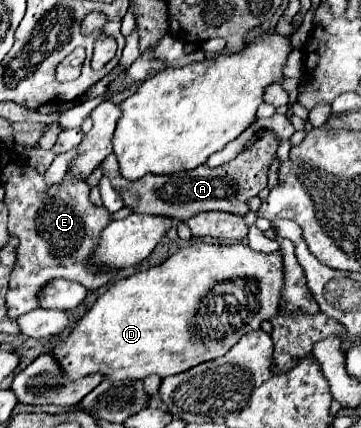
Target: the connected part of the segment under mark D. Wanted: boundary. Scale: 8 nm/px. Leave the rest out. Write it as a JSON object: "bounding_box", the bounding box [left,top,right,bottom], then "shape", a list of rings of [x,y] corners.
{"bounding_box":[51,243,283,381],"shape":[[[193,243],[185,249],[179,249],[177,253],[173,253],[167,261],[163,261],[161,265],[157,267],[151,267],[151,269],[145,269],[145,271],[137,271],[117,283],[113,283],[97,301],[95,305],[75,323],[71,335],[67,335],[53,351],[51,355],[55,357],[55,361],[59,363],[61,371],[65,377],[71,377],[73,381],[79,379],[79,377],[85,377],[85,375],[91,375],[91,373],[101,373],[103,379],[111,379],[111,381],[121,381],[121,379],[145,379],[149,375],[159,375],[161,379],[163,377],[169,377],[169,375],[177,375],[177,373],[183,373],[199,363],[205,363],[205,361],[211,361],[211,359],[217,359],[217,357],[223,357],[239,339],[241,335],[245,333],[251,333],[251,331],[257,331],[261,327],[261,323],[265,319],[271,319],[279,313],[279,297],[281,297],[281,289],[283,289],[283,257],[281,253],[257,253],[253,249],[249,249],[249,245],[207,245],[207,243]]]}

